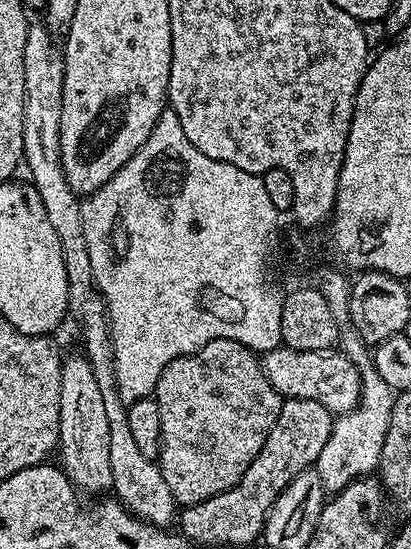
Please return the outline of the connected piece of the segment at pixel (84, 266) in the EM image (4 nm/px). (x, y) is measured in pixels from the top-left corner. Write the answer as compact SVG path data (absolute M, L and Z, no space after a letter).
M37 20L27 32L27 48L23 48L23 166L29 169L28 181L39 192L47 220L59 236L59 248L63 248L63 268L67 268L68 317L77 321L81 329L83 353L89 359L91 372L99 380L99 392L103 392L103 404L107 408L107 425L111 435L111 487L117 501L122 502L142 522L160 528L169 528L179 514L177 501L163 480L160 465L154 459L143 456L127 424L129 411L117 391L115 376L115 348L113 333L109 327L109 304L103 292L95 284L95 272L91 272L91 255L87 253L87 239L83 236L82 199L67 184L61 167L59 126L63 120L63 72L65 59L44 21Z

